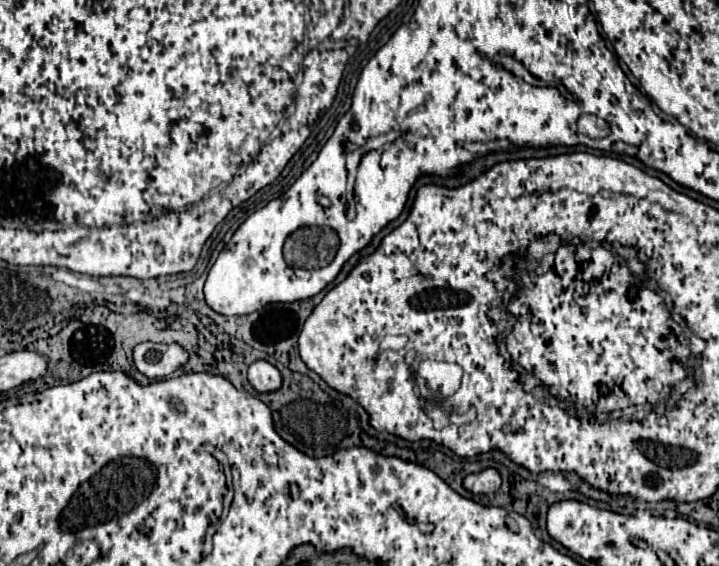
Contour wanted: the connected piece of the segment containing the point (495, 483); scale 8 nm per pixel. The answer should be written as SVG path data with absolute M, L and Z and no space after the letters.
M486 468L478 474L468 474L464 478L464 488L472 494L492 494L500 488L500 474L494 468Z

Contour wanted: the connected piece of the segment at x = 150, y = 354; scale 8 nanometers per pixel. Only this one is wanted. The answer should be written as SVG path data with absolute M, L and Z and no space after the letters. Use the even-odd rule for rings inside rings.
M142 342L132 352L134 366L148 378L164 378L188 362L188 352L178 344Z

